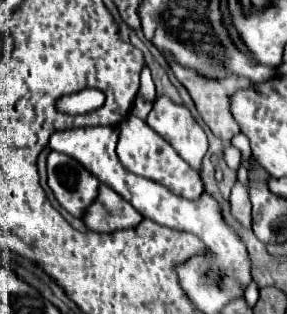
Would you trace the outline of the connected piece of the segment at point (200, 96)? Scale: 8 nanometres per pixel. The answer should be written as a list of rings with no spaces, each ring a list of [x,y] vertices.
[[[169,61],[175,77],[183,83],[183,87],[189,91],[201,119],[211,127],[211,131],[225,139],[225,141],[231,141],[233,135],[241,133],[241,127],[239,123],[233,119],[233,113],[231,113],[231,97],[241,91],[241,89],[251,89],[251,81],[249,79],[243,79],[243,77],[231,77],[231,79],[225,79],[225,81],[213,81],[213,79],[207,79],[207,77],[199,77],[197,73],[191,73],[189,69],[181,69],[181,65],[173,65],[173,61]]]

